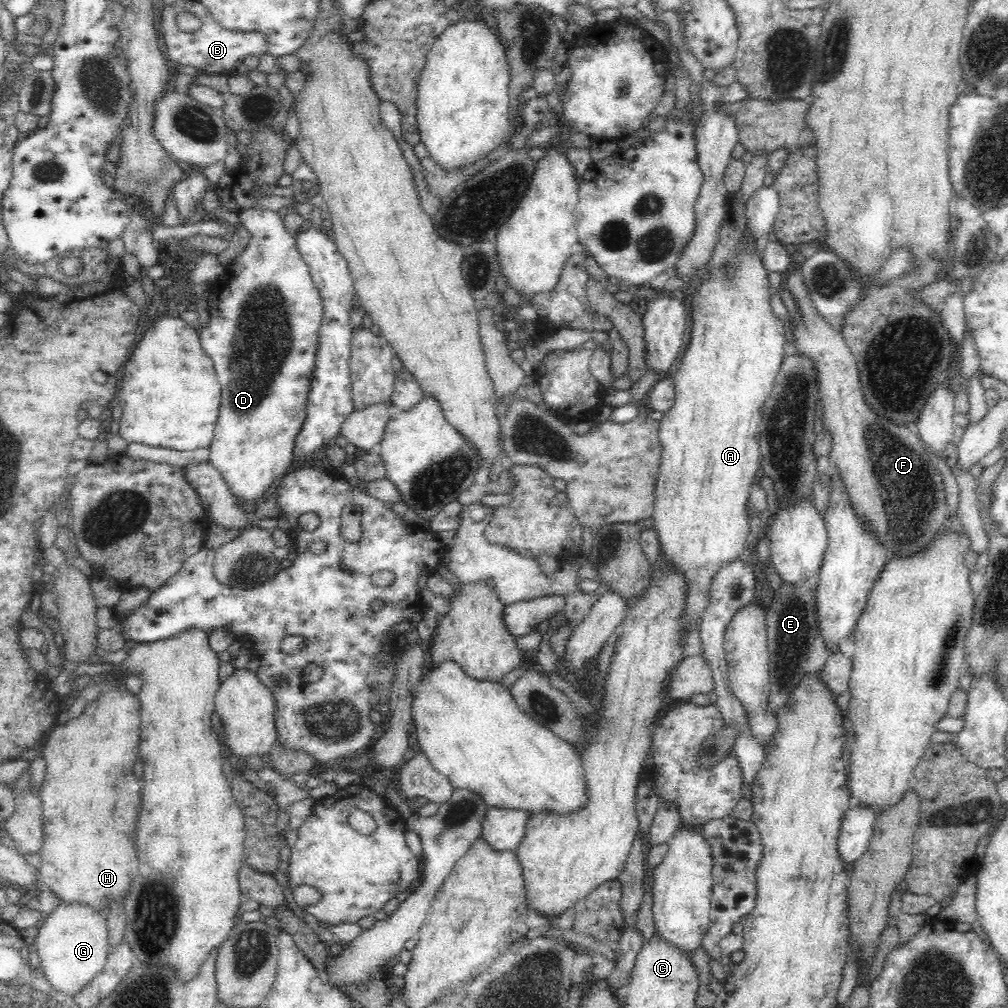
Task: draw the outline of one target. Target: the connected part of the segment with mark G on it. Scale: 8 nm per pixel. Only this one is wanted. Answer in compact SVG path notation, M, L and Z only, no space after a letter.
M60 903L43 920L34 946L40 957L41 972L60 994L78 996L104 970L110 952L107 917L80 903Z

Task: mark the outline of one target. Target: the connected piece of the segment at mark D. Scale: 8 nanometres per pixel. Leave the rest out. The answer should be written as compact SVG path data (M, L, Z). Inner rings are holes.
M242 209L237 213L239 220L246 230L250 232L246 250L236 258L236 260L225 266L225 272L222 273L211 284L211 297L209 298L210 322L208 325L199 330L198 340L204 352L210 356L214 363L216 371L216 379L222 386L222 398L220 400L220 408L218 418L214 428L214 438L208 449L209 462L221 473L222 479L226 482L226 487L235 497L237 503L242 507L251 509L259 502L263 501L268 495L268 489L277 478L284 477L293 465L293 449L294 438L302 426L302 420L306 418L306 398L308 398L308 390L310 390L310 378L312 378L312 370L314 370L314 354L316 354L316 344L318 342L318 328L322 320L322 301L318 295L318 289L314 287L310 271L306 262L297 250L294 234L288 232L284 227L283 212L277 213L270 210L262 209Z

